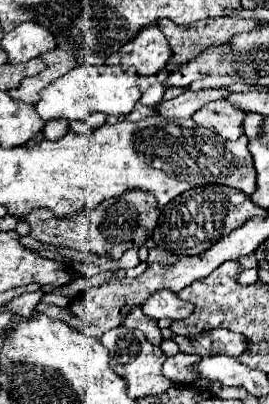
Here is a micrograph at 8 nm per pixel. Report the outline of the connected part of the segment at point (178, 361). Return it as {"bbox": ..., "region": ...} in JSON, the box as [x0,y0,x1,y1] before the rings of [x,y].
{"bbox":[162,353,198,385],"region":[[[176,353],[176,355],[168,355],[162,367],[164,377],[168,377],[174,385],[186,385],[192,383],[198,378],[198,375],[190,373],[188,367],[192,367],[198,362],[198,355],[188,355],[188,353]]]}

